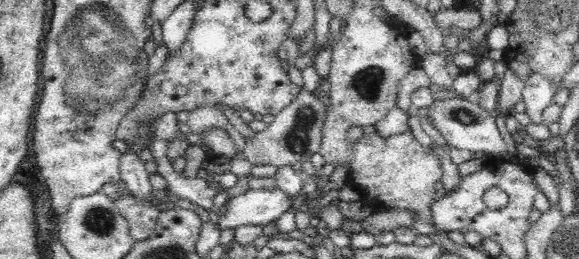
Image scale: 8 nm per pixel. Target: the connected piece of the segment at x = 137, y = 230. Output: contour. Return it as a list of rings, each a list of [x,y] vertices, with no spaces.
[[[123,192],[121,197],[115,200],[115,205],[130,223],[130,234],[135,241],[140,242],[153,235],[162,211],[151,200],[139,200]]]

